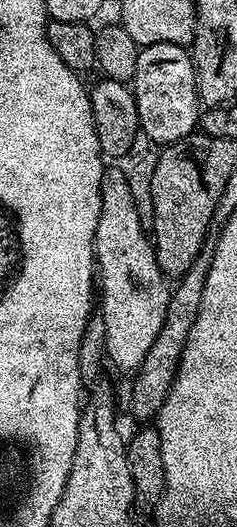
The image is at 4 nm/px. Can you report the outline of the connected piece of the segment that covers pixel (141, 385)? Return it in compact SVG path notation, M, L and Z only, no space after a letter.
M206 245L201 248L199 257L183 273L175 283L170 293L170 301L167 303L166 320L155 341L151 344L151 349L147 351L141 366L138 367L132 376L133 388L129 391L129 407L133 410L133 415L141 421L156 420L159 409L171 389L171 385L177 376L177 370L181 364L181 354L187 345L187 333L191 333L191 325L195 325L195 317L199 317L199 305L203 305L203 289L207 285L207 273L211 269L213 260L213 248Z

